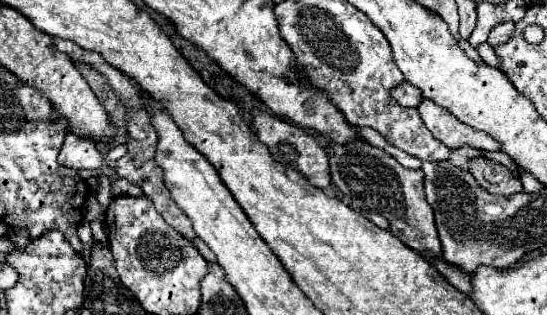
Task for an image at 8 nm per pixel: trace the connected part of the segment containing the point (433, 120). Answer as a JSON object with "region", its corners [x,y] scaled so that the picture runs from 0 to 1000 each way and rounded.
{"region":[[[771,314],[764,352],[771,384],[786,410],[786,422],[823,473],[859,460],[859,467],[874,467],[888,479],[910,479],[914,467],[896,429],[885,429],[881,416],[867,416],[863,403],[841,390],[815,346],[797,340],[786,314]]]}

